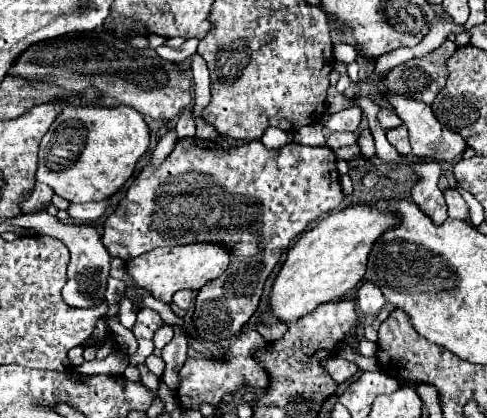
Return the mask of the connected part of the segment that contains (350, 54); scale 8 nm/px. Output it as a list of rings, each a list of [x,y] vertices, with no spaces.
[[[339,44],[339,48],[333,48],[335,60],[345,60],[345,64],[351,64],[357,58],[357,50],[349,44]]]

